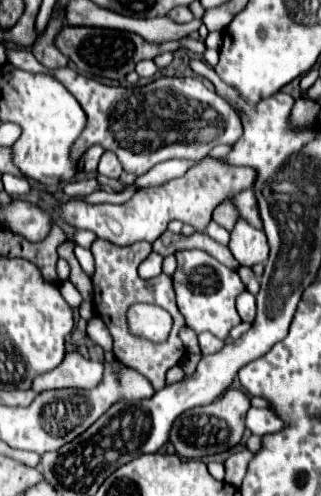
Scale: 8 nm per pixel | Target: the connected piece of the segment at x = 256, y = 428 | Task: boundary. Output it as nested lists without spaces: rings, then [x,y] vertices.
[[[250,408],[246,416],[246,428],[258,436],[266,436],[282,430],[286,424],[270,408]]]

